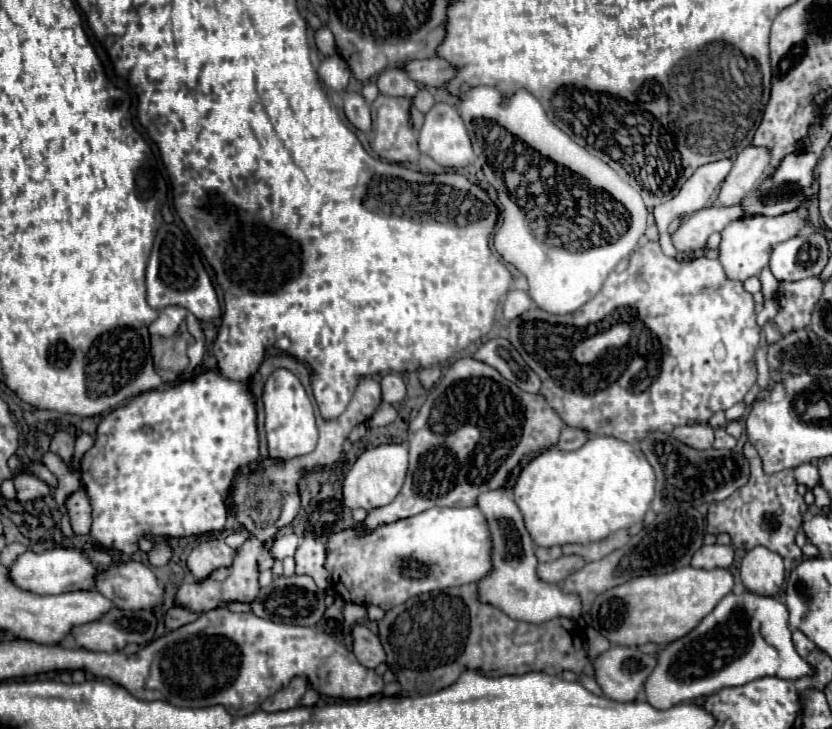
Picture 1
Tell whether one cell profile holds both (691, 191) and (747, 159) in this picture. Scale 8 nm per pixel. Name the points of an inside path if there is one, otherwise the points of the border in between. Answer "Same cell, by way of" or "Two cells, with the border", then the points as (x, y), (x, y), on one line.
Two cells, with the border (711, 205), (715, 193), (720, 188), (720, 184), (723, 184), (723, 181), (729, 176), (734, 160)

